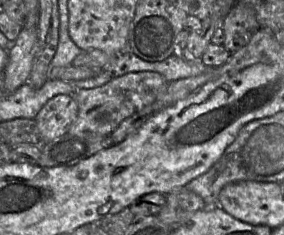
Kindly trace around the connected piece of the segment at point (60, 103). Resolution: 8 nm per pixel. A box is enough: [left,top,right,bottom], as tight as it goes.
[35,94,78,142]

